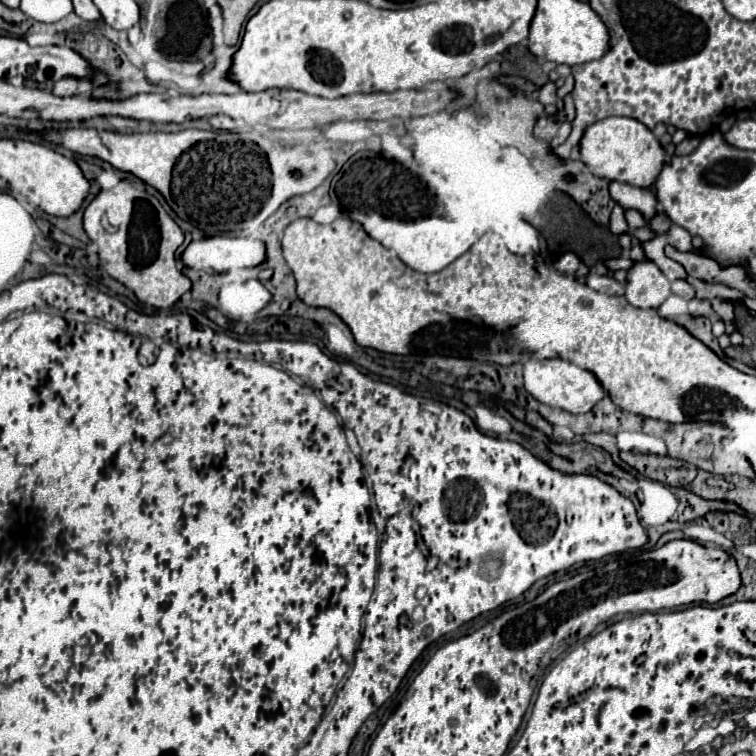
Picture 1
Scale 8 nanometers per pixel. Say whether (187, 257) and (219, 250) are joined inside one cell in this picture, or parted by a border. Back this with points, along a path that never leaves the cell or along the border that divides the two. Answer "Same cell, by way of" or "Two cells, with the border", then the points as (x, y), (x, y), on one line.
Same cell, by way of (203, 253)

